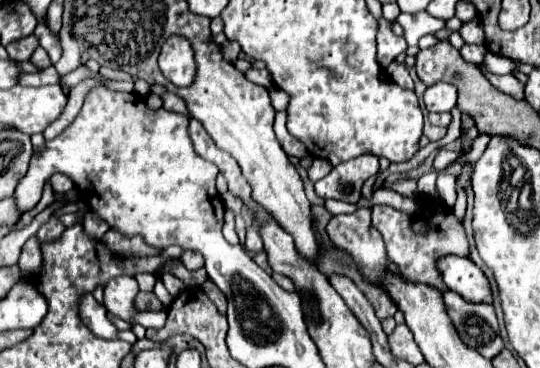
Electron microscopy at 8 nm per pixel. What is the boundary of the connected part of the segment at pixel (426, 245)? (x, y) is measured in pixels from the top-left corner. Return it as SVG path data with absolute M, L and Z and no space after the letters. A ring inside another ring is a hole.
M420 195L416 199L420 203L420 211L414 213L414 215L406 215L402 211L396 211L394 207L388 207L388 205L373 206L372 226L381 233L390 259L400 265L404 281L426 283L426 285L434 285L434 287L438 287L442 291L448 291L448 287L442 283L440 273L436 271L436 259L442 257L442 255L450 255L450 253L454 253L454 255L468 255L468 241L466 241L464 227L454 217L454 213L448 211L448 207L444 207L442 203L430 201L430 199L420 197ZM416 219L422 219L428 225L428 229L430 229L428 235L422 237L422 235L414 235L410 231L410 225Z

